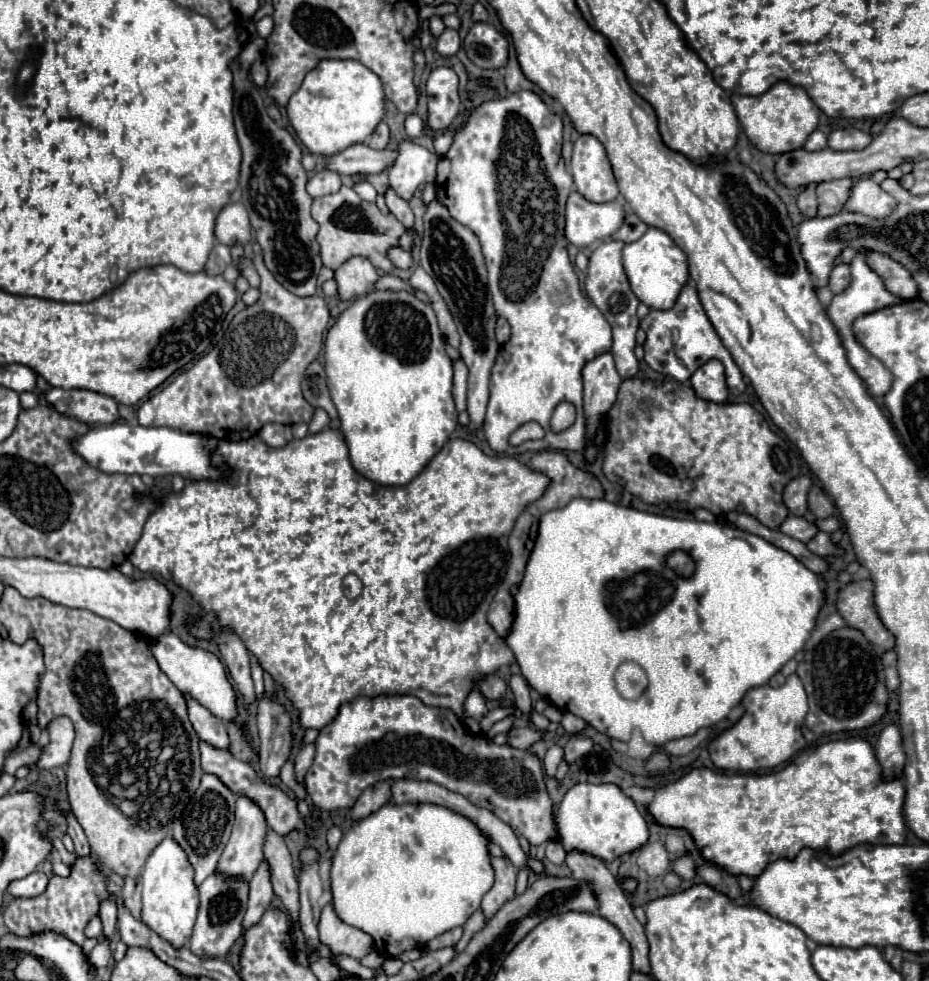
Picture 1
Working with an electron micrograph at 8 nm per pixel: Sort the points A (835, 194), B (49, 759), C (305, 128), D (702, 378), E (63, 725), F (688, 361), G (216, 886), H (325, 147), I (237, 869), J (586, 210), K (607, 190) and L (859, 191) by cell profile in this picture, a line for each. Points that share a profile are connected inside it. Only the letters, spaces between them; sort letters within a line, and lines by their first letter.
A
B E
C H
D
F
G
I
J
K
L

